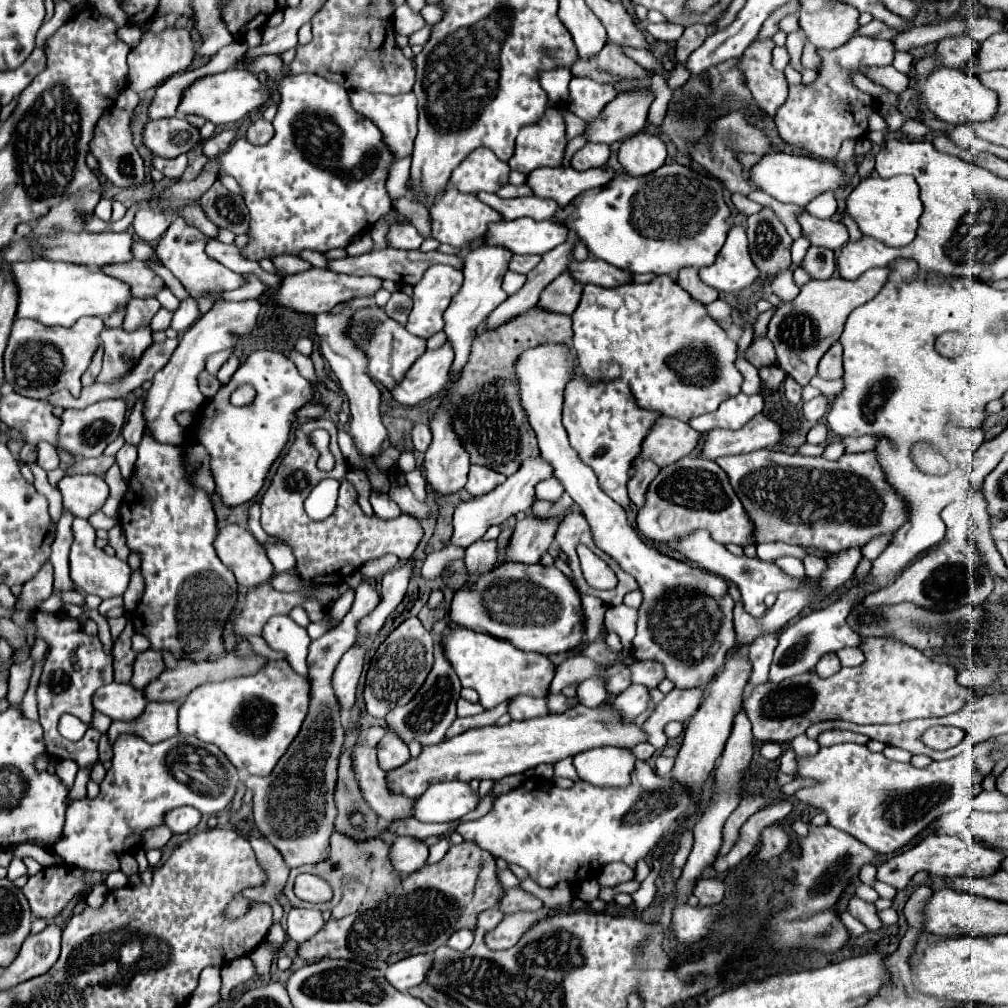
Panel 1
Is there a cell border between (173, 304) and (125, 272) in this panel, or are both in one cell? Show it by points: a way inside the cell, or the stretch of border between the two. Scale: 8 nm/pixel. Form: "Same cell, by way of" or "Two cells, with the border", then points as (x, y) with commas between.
Two cells, with the border (154, 298), (165, 286)

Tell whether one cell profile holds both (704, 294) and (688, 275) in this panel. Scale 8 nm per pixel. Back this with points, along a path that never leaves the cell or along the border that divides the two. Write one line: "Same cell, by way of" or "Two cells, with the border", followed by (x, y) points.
Same cell, by way of (693, 285)

